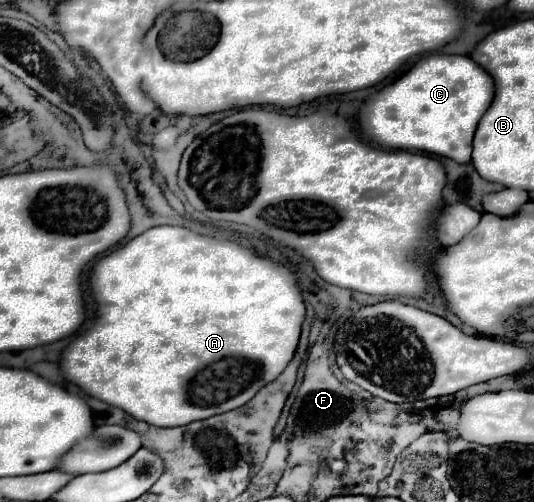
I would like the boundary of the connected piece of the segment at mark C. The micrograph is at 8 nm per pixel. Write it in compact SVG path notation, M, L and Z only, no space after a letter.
M427 54L401 78L365 98L357 120L361 132L377 146L427 152L467 164L471 160L471 142L477 122L489 108L491 100L491 76L469 56Z

